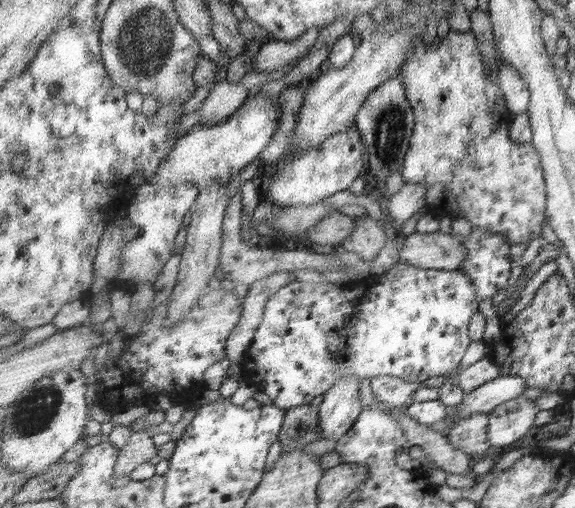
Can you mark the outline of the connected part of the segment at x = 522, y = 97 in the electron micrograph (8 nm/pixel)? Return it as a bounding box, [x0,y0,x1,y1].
[498,61,530,115]

